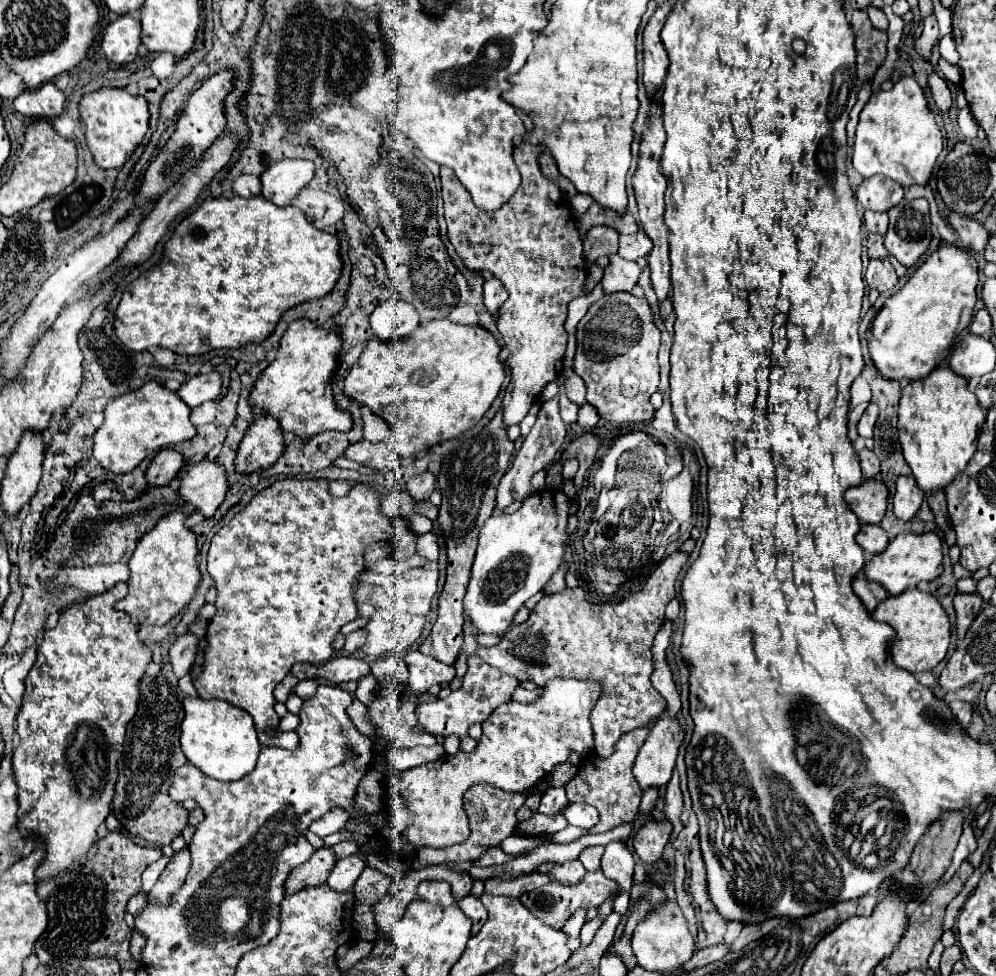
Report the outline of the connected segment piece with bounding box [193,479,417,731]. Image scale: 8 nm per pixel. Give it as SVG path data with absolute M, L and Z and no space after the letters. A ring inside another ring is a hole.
M283 479L283 481L277 481L273 483L271 487L259 491L251 503L241 511L237 513L225 527L221 527L215 535L213 535L213 541L211 541L211 549L209 549L209 555L207 555L207 571L209 575L213 577L215 581L215 587L217 587L217 601L215 601L215 617L209 621L209 627L207 627L207 635L205 635L205 641L207 641L207 647L203 649L203 671L199 677L193 679L193 685L199 693L201 699L223 699L231 705L237 705L241 709L245 709L251 717L253 717L253 723L257 727L257 731L269 731L269 729L275 729L279 725L279 717L273 709L275 705L275 697L273 697L273 689L283 681L283 677L291 671L293 663L297 661L307 661L307 663L325 663L333 657L333 639L335 635L339 633L339 629L353 621L357 617L357 603L355 603L355 591L357 591L357 575L365 571L365 565L377 561L377 559L383 559L391 553L399 555L399 557L411 557L415 555L415 543L417 543L417 535L411 533L411 529L407 527L405 521L397 521L397 519L387 519L381 515L379 511L379 505L381 505L381 497L375 489L369 489L361 483L355 483L351 487L351 491L345 495L345 497L333 497L329 493L329 481L327 479Z

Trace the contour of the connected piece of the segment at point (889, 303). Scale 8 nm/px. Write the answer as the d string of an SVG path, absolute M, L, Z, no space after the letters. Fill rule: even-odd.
M941 245L909 277L909 281L889 297L877 313L867 345L879 373L887 379L927 377L947 357L951 341L966 328L977 301L979 269L969 251L955 245Z

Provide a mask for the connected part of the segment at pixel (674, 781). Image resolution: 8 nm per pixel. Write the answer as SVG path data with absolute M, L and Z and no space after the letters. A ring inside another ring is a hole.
M675 771L665 791L665 817L673 823L673 837L677 837L677 833L683 829L681 819L679 819L681 811L683 811L683 795L679 789L679 773Z

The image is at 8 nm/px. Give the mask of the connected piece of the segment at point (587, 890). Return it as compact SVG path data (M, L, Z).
M589 871L583 881L575 885L561 885L557 881L551 881L539 889L533 889L521 897L521 903L543 923L551 925L553 929L563 929L565 921L577 911L577 909L591 909L591 907L601 907L609 897L615 897L621 893L619 883L607 879L603 871Z

